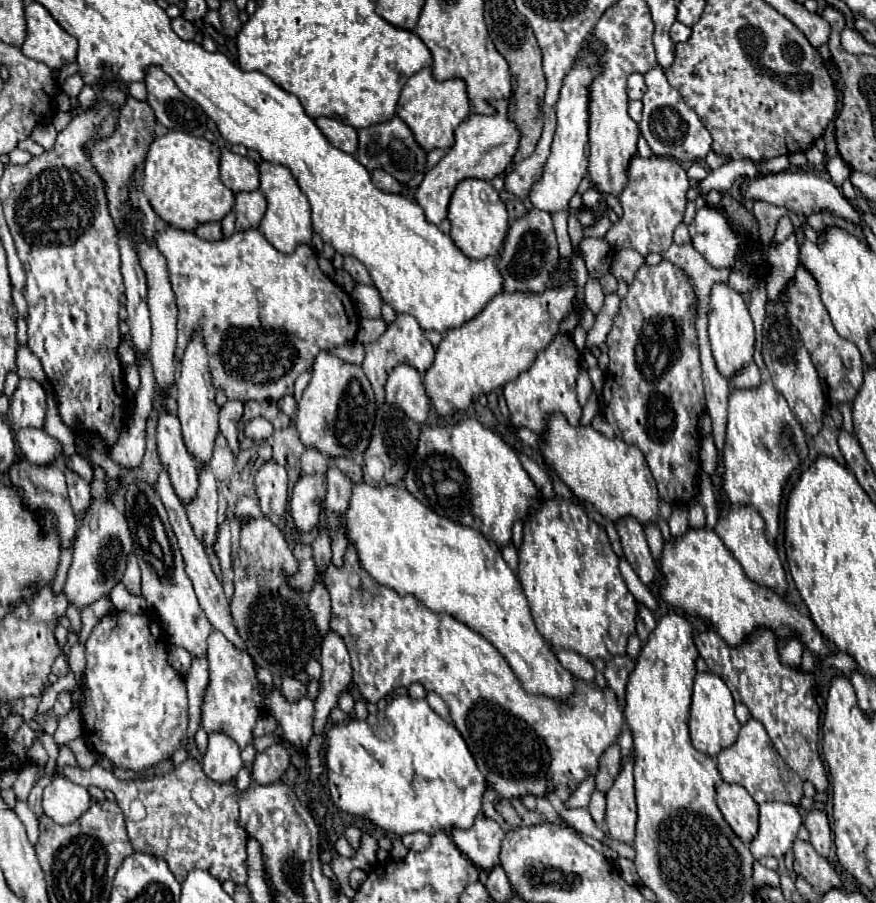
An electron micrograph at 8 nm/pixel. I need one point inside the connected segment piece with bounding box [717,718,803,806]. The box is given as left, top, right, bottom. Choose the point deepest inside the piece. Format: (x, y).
(752, 761)

